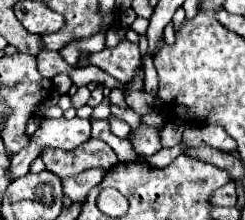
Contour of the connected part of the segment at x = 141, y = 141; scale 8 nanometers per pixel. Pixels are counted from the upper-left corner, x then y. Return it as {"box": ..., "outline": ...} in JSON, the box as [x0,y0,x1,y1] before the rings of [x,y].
{"box":[129,125,163,159],"outline":[[[139,125],[135,131],[131,131],[129,141],[135,149],[137,155],[149,159],[161,149],[161,129],[163,127],[149,127],[149,125]]]}

